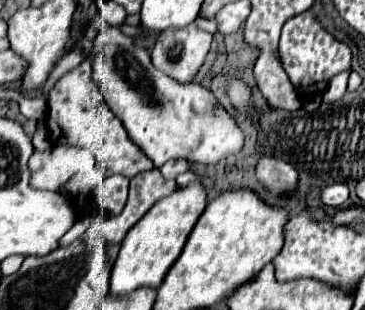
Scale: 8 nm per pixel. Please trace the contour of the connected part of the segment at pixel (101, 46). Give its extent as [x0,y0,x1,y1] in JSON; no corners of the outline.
[92,28,244,168]

